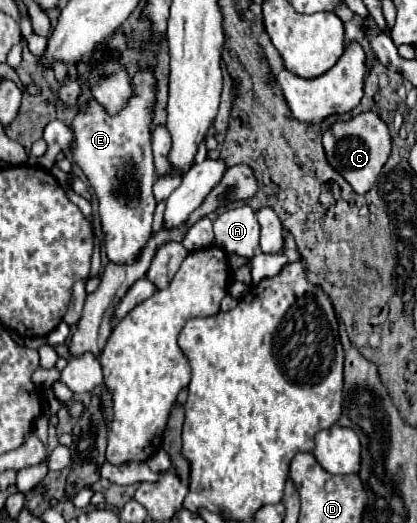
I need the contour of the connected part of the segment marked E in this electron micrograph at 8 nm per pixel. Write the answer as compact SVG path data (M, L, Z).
M138 68L134 92L128 104L118 114L108 114L94 98L72 120L72 160L82 168L98 198L98 218L104 234L106 256L112 264L132 264L138 260L152 232L152 216L156 200L152 186L156 168L150 148L150 122L156 102L156 76L152 68Z

